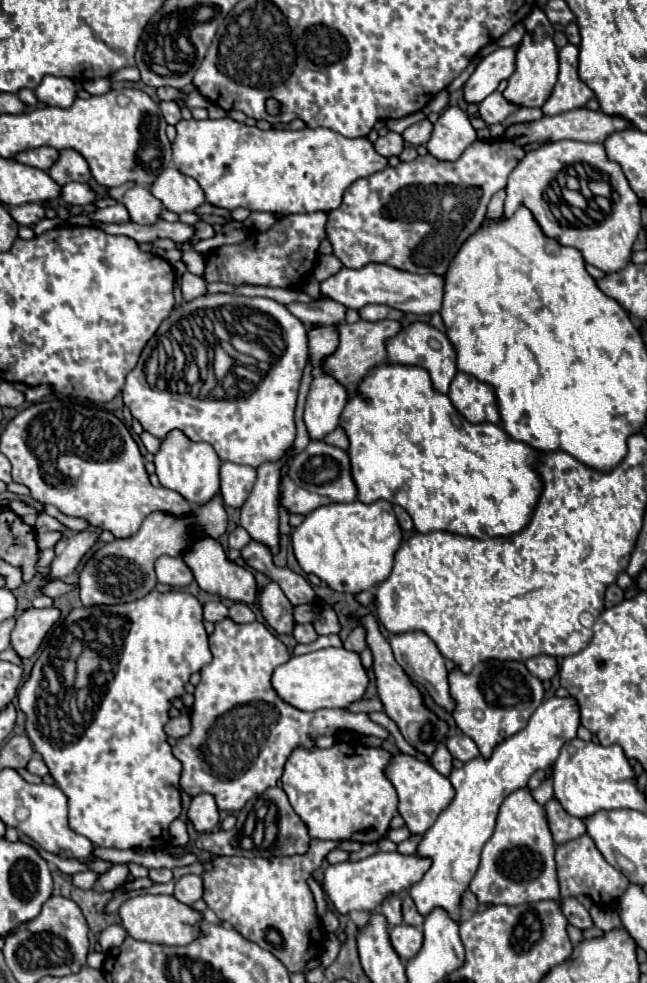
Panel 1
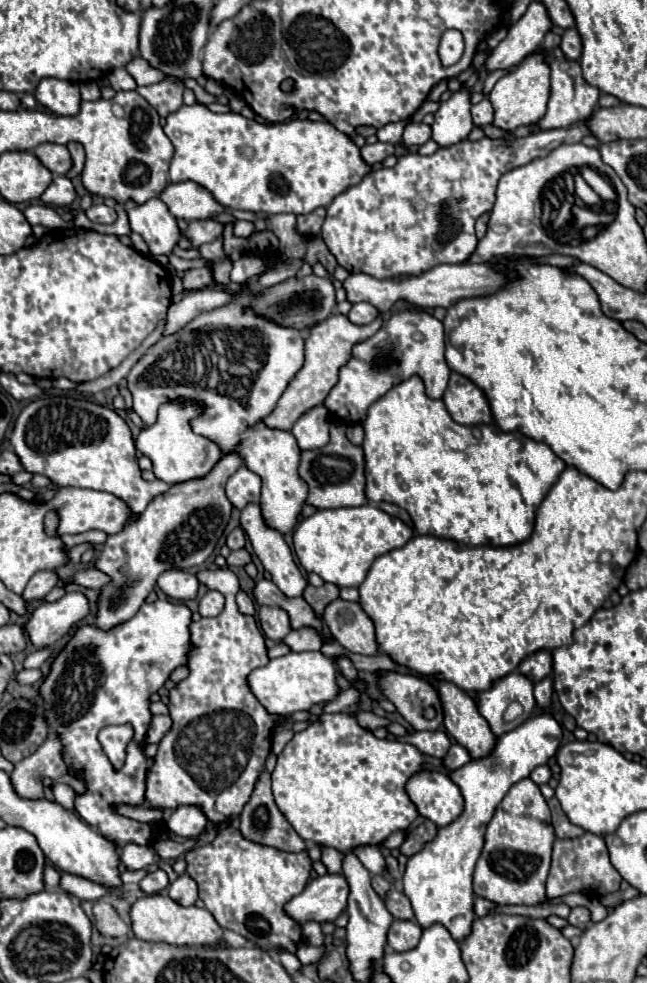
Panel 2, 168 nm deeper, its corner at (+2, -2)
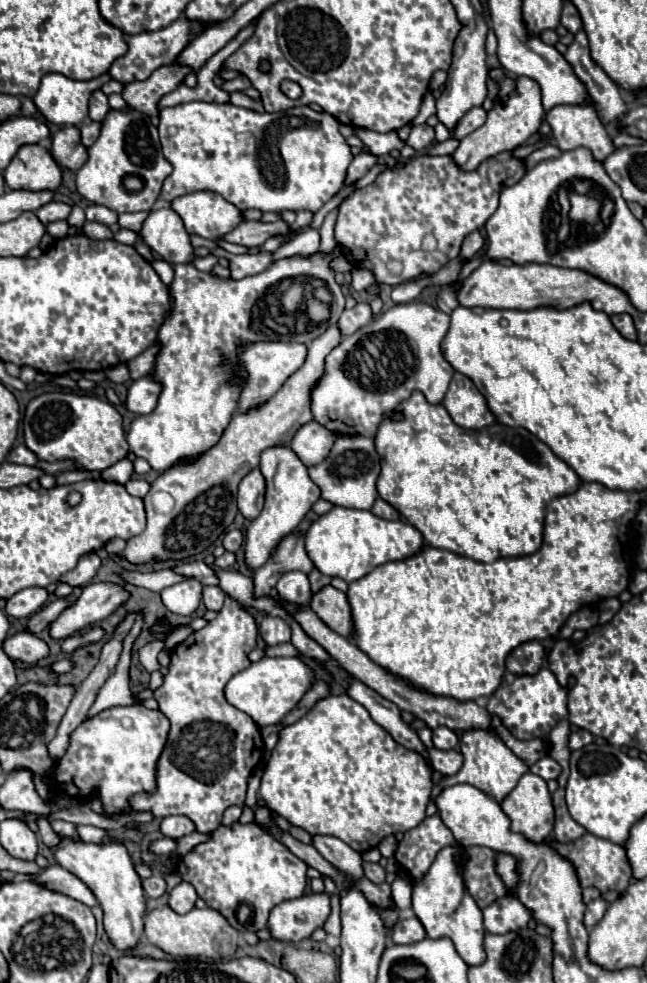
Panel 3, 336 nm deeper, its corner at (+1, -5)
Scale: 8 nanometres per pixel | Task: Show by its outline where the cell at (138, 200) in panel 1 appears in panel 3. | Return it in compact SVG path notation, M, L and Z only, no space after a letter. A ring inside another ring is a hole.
M152 209L140 229L142 241L170 265L194 261L190 237L182 219L170 209Z

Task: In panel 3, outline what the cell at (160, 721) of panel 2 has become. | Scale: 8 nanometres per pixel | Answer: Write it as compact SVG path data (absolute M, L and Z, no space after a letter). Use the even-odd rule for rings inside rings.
M144 705L114 707L84 721L70 735L70 749L52 773L52 783L58 791L70 797L100 795L106 811L128 813L128 797L140 791L154 791L156 761L164 749L170 721Z

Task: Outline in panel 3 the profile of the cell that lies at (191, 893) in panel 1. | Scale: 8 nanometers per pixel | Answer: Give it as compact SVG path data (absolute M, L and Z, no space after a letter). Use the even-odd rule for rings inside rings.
M178 883L172 891L170 891L170 899L168 899L168 905L176 911L176 913L188 913L194 909L194 903L196 903L198 895L194 891L194 887L190 883Z

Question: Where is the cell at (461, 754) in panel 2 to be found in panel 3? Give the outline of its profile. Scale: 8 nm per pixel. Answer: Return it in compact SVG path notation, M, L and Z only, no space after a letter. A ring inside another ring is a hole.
M428 749L430 755L430 763L432 767L442 773L442 775L456 775L462 767L462 753L456 749L450 751L440 751L440 749Z

